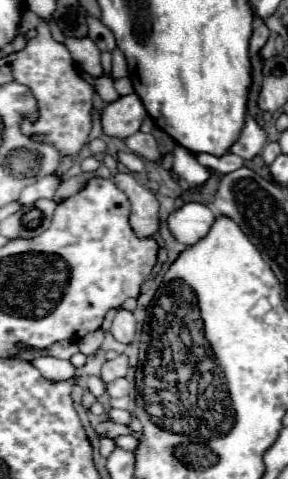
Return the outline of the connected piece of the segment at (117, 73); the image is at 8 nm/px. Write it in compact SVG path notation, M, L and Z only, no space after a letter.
M120 49L112 51L112 73L114 73L114 79L128 75L128 71L126 71L126 59L124 59L124 55L122 55Z

